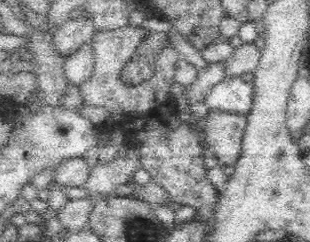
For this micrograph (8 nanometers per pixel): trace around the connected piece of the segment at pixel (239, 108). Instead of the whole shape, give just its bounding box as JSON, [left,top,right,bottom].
[203,72,254,116]

